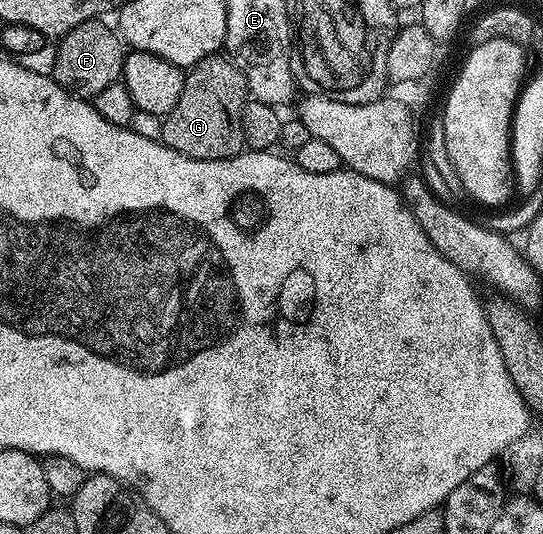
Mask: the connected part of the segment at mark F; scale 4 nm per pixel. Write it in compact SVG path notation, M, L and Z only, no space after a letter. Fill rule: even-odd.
M103 20L82 22L58 39L53 77L75 97L94 100L97 92L102 92L109 84L122 79L124 57L124 43L112 27L110 30Z

